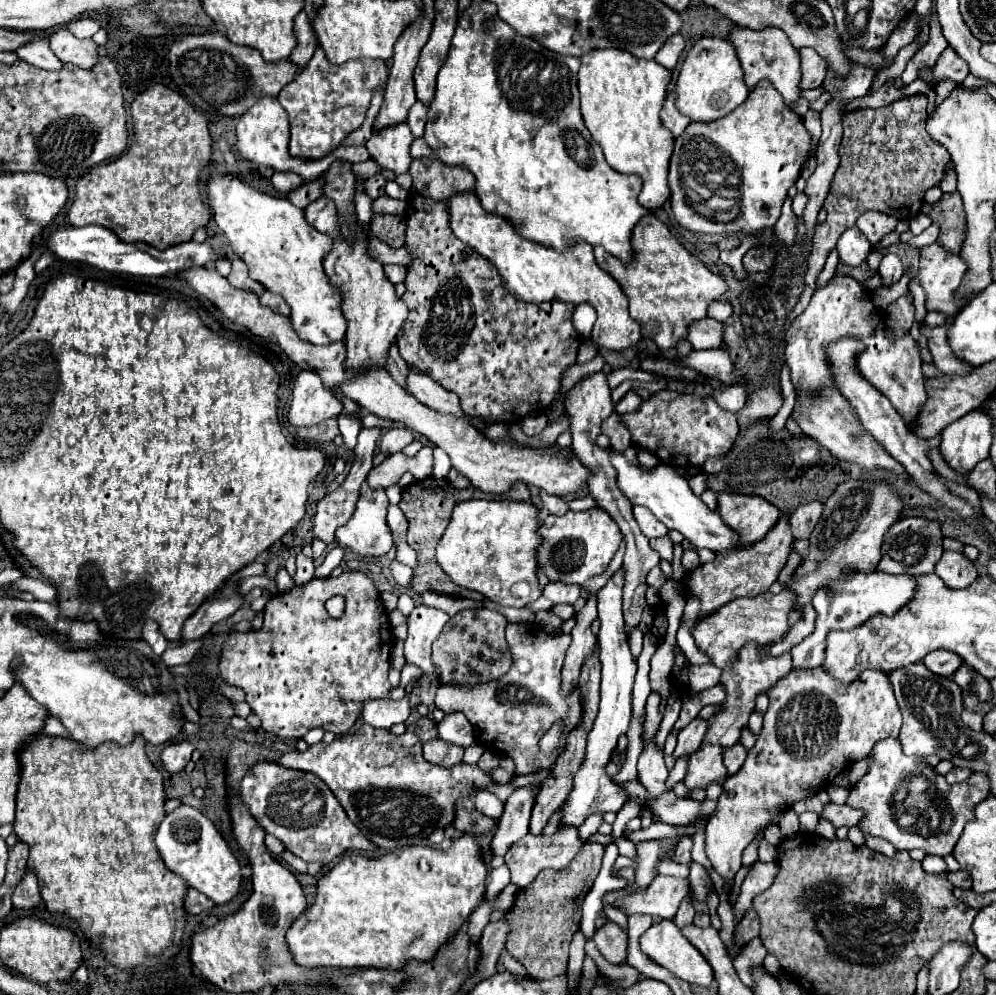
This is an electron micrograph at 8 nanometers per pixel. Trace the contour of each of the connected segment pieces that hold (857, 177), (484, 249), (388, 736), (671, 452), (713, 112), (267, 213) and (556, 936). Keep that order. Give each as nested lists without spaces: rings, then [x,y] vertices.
[[[910,95],[900,101],[894,101],[880,109],[856,109],[844,113],[842,127],[844,135],[840,141],[840,169],[832,179],[832,189],[824,201],[826,221],[820,223],[812,237],[812,251],[808,257],[808,273],[806,273],[806,287],[796,303],[796,307],[788,313],[786,325],[780,333],[768,335],[768,351],[772,353],[778,345],[778,339],[784,337],[790,321],[794,321],[806,307],[814,293],[816,277],[820,275],[830,249],[838,237],[848,229],[854,227],[856,219],[864,211],[880,211],[892,215],[900,221],[910,221],[918,215],[924,203],[924,191],[938,185],[942,179],[942,169],[950,161],[948,151],[934,143],[926,131],[926,113],[928,99],[924,95]]]
[[[474,191],[448,197],[446,207],[454,235],[480,255],[488,257],[498,267],[500,275],[504,277],[504,285],[514,297],[522,301],[560,299],[574,305],[588,301],[598,313],[592,337],[600,347],[610,351],[622,351],[640,341],[640,325],[628,315],[626,295],[622,293],[620,285],[596,265],[594,251],[588,243],[578,243],[564,253],[558,253],[544,245],[536,245],[534,241],[520,237],[502,217],[486,213]]]
[[[368,724],[332,743],[320,741],[310,745],[304,753],[284,753],[278,763],[318,775],[342,803],[360,833],[386,851],[418,845],[434,831],[434,825],[450,825],[454,819],[454,801],[468,797],[474,787],[494,793],[500,801],[506,801],[514,791],[514,787],[496,785],[476,765],[454,765],[446,769],[428,763],[422,757],[422,741],[410,731],[394,735],[388,729],[376,729]]]
[[[668,389],[654,393],[638,411],[622,415],[622,421],[630,429],[634,445],[638,443],[668,465],[676,465],[676,451],[686,451],[686,461],[694,467],[702,467],[706,457],[724,455],[738,435],[734,413],[720,409],[714,399],[680,395]]]
[[[718,37],[700,39],[686,55],[676,79],[676,109],[690,117],[690,121],[710,123],[732,113],[746,97],[748,87],[742,79],[742,67],[730,41]]]
[[[210,175],[208,195],[216,225],[248,265],[250,277],[260,281],[268,291],[282,295],[290,305],[290,319],[296,333],[314,345],[342,341],[346,333],[342,295],[340,289],[328,281],[322,267],[322,257],[330,249],[332,237],[312,229],[302,209],[294,207],[286,197],[260,193],[234,175]]]
[[[584,843],[582,851],[566,869],[544,869],[528,887],[518,891],[514,907],[508,911],[512,931],[506,941],[506,951],[526,967],[528,975],[536,979],[550,979],[566,971],[568,945],[580,927],[580,907],[600,871],[602,855],[602,845]]]

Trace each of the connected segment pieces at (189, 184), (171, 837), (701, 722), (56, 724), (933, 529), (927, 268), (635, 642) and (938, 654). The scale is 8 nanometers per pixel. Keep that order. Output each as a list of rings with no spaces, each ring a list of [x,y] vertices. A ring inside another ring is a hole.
[[[152,85],[136,95],[132,103],[134,117],[134,145],[112,163],[92,167],[76,183],[76,195],[66,219],[74,227],[102,225],[112,229],[122,241],[142,241],[156,249],[166,249],[184,241],[190,241],[198,227],[206,227],[210,221],[210,209],[200,193],[200,173],[210,165],[212,137],[208,131],[208,119],[196,111],[178,91],[166,85]]]
[[[180,805],[164,817],[156,831],[156,847],[164,865],[214,903],[230,901],[240,889],[240,865],[216,825],[190,805]]]
[[[692,719],[680,733],[678,733],[678,745],[672,753],[674,759],[678,759],[684,753],[692,753],[700,747],[700,741],[704,739],[704,733],[708,731],[708,721],[706,719]]]
[[[46,717],[46,721],[44,721],[44,733],[58,735],[58,737],[68,737],[68,733],[64,731],[64,727],[60,725],[60,721],[56,717]]]
[[[902,519],[898,525],[892,525],[888,533],[884,535],[884,545],[882,545],[882,559],[876,565],[878,571],[884,573],[910,573],[914,577],[918,575],[928,575],[934,571],[934,565],[938,563],[942,555],[942,531],[936,521],[926,521],[926,519]]]
[[[938,243],[920,249],[920,267],[916,279],[926,291],[926,311],[938,311],[948,317],[956,313],[954,291],[958,289],[966,265],[958,255],[944,251]]]
[[[639,626],[635,627],[633,630],[631,630],[628,633],[628,642],[630,646],[630,650],[632,652],[632,655],[637,658],[643,648],[643,637],[644,634],[640,630]]]
[[[932,651],[928,653],[928,657],[922,659],[922,663],[932,671],[932,673],[938,673],[942,677],[952,677],[956,673],[956,669],[964,663],[960,661],[960,657],[956,657],[956,653],[952,651]]]

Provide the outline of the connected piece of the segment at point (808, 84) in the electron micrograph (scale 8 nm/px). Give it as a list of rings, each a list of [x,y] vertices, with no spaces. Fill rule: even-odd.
[[[800,49],[800,61],[802,61],[802,89],[814,89],[824,83],[828,65],[826,61],[814,51],[814,49]]]

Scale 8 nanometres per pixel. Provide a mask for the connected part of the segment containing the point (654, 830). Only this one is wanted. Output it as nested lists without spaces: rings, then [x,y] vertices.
[[[654,822],[650,827],[638,831],[632,832],[629,835],[629,839],[637,844],[641,841],[651,840],[651,839],[664,839],[664,838],[675,838],[679,836],[690,836],[693,837],[696,833],[696,828],[694,825],[673,826],[663,822]]]

